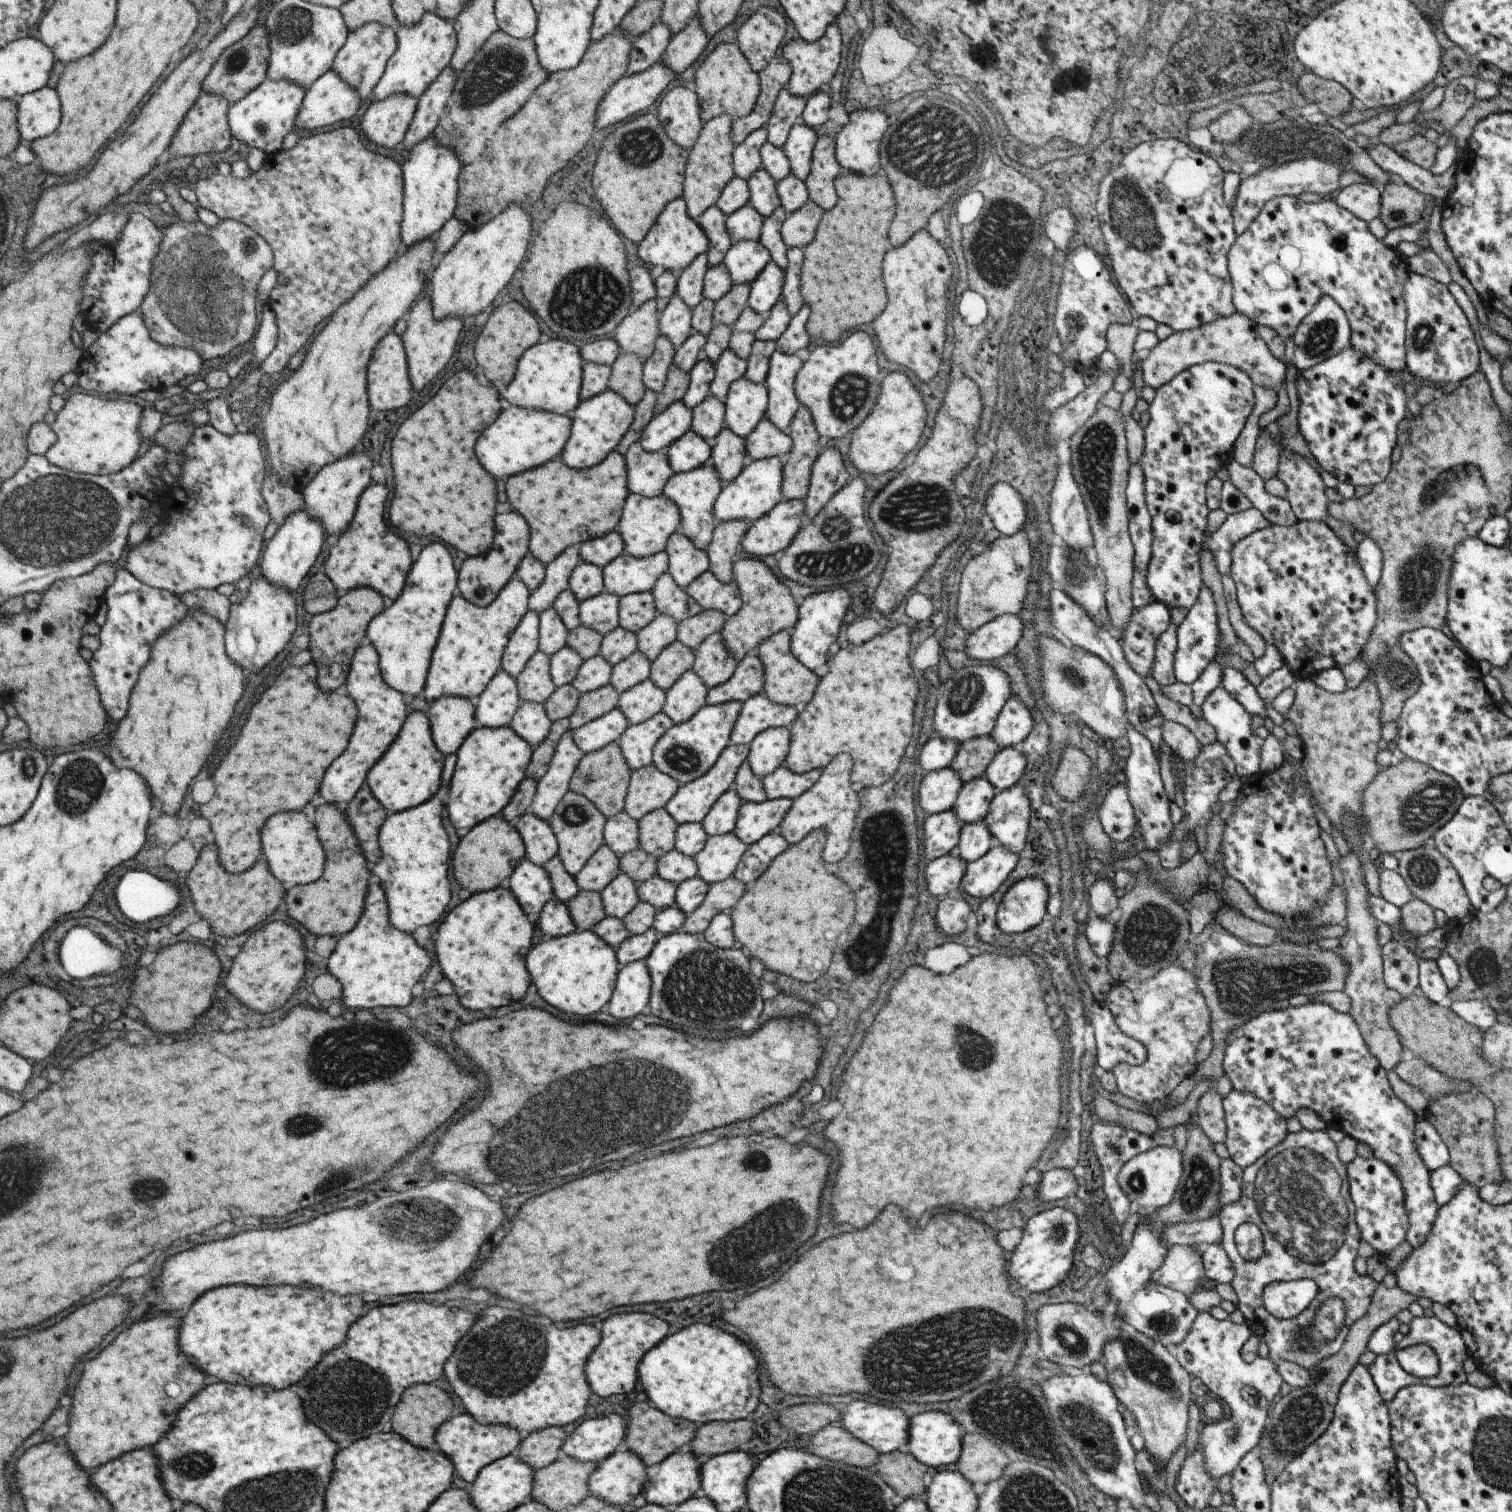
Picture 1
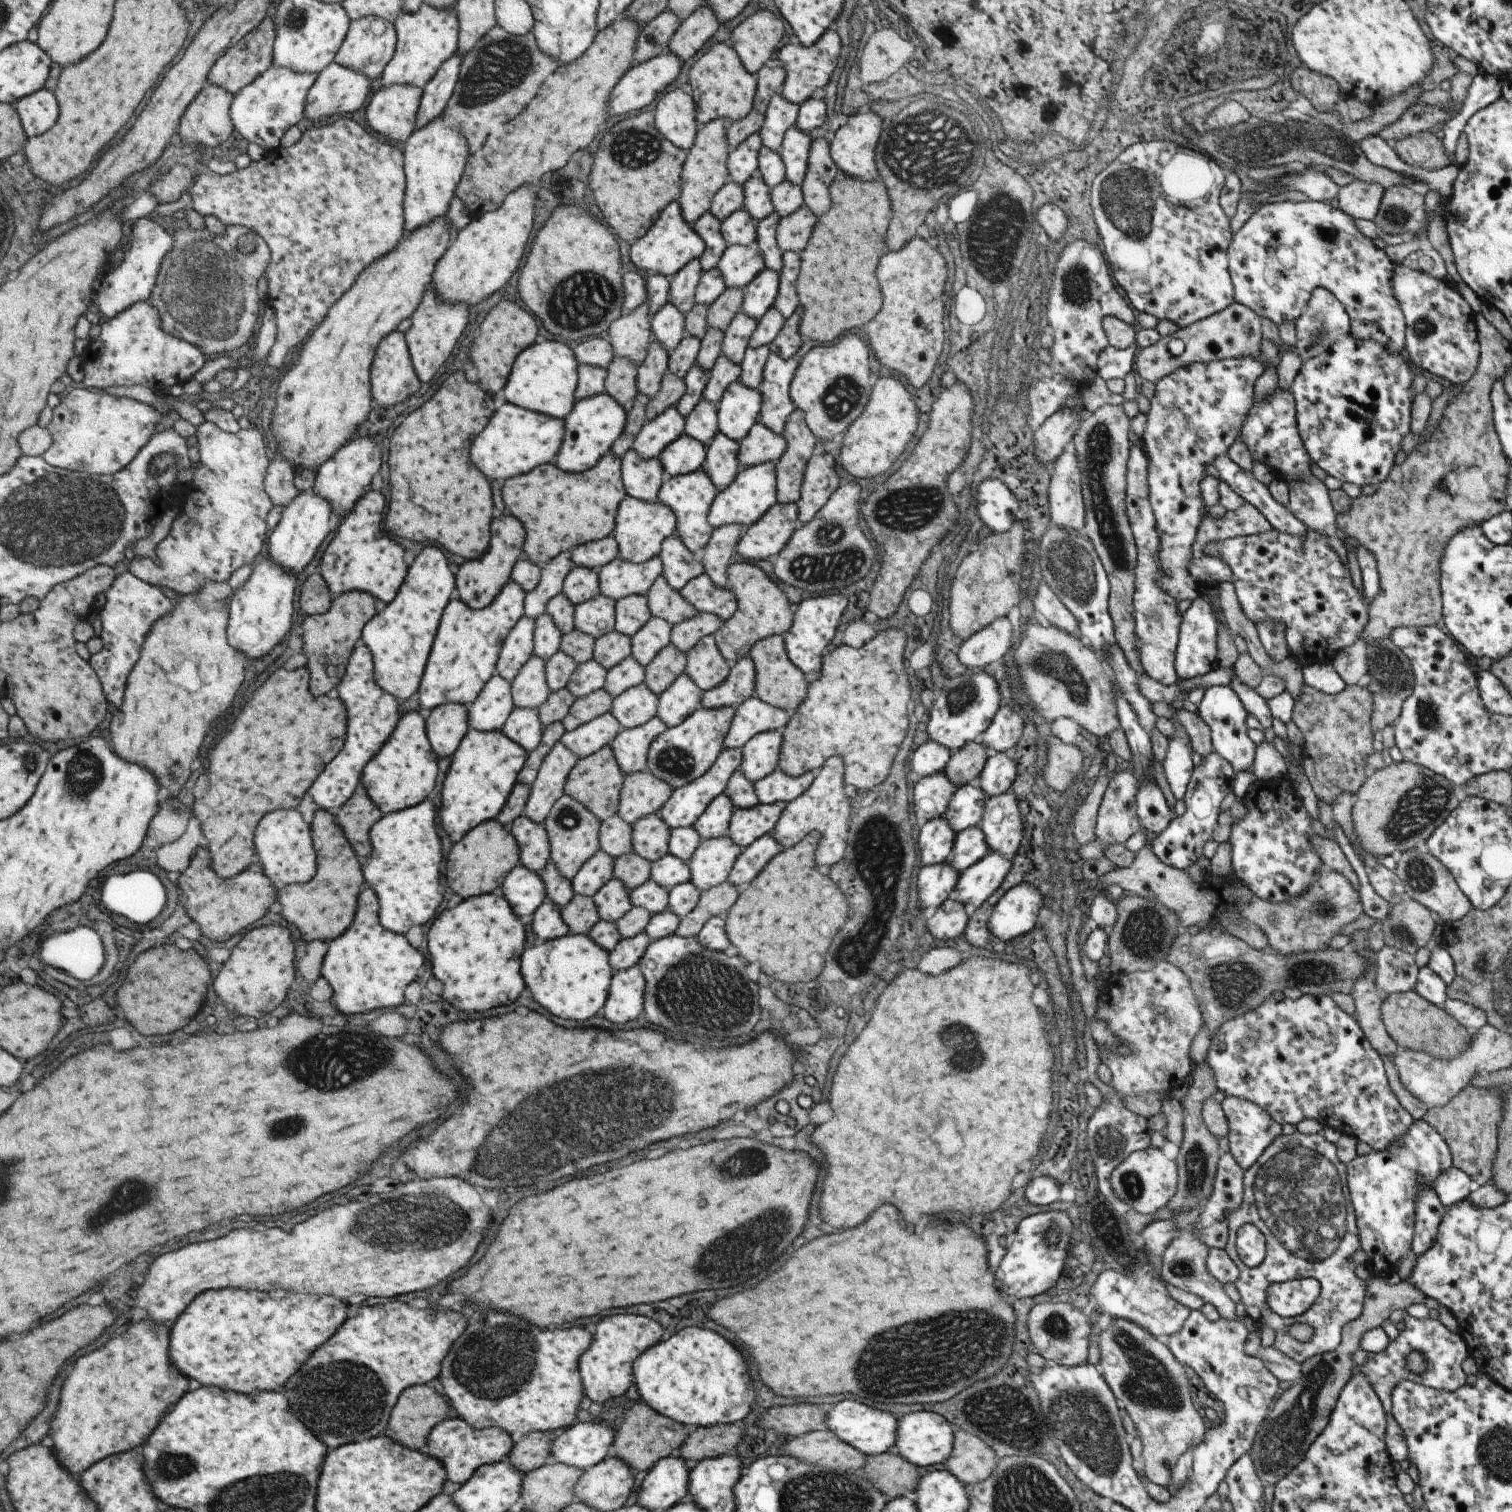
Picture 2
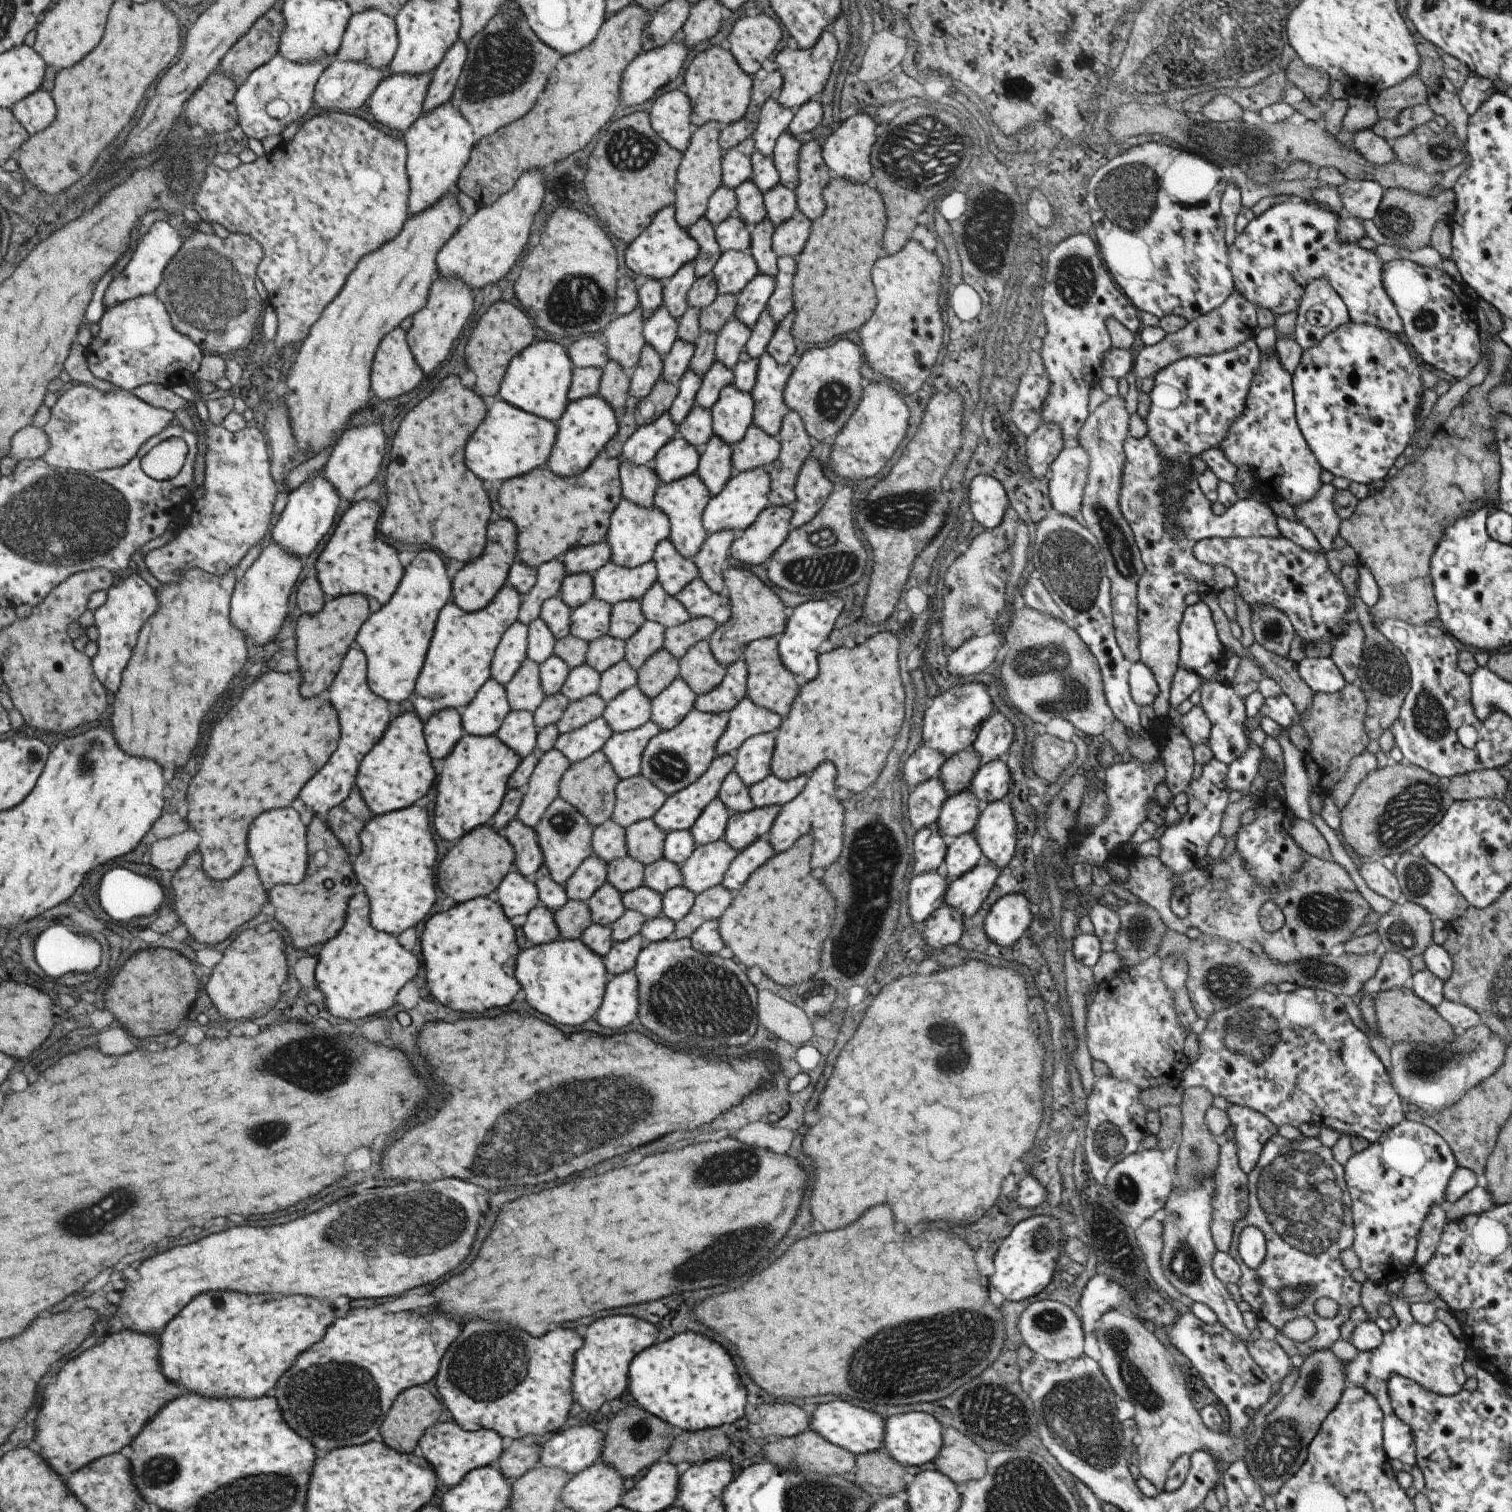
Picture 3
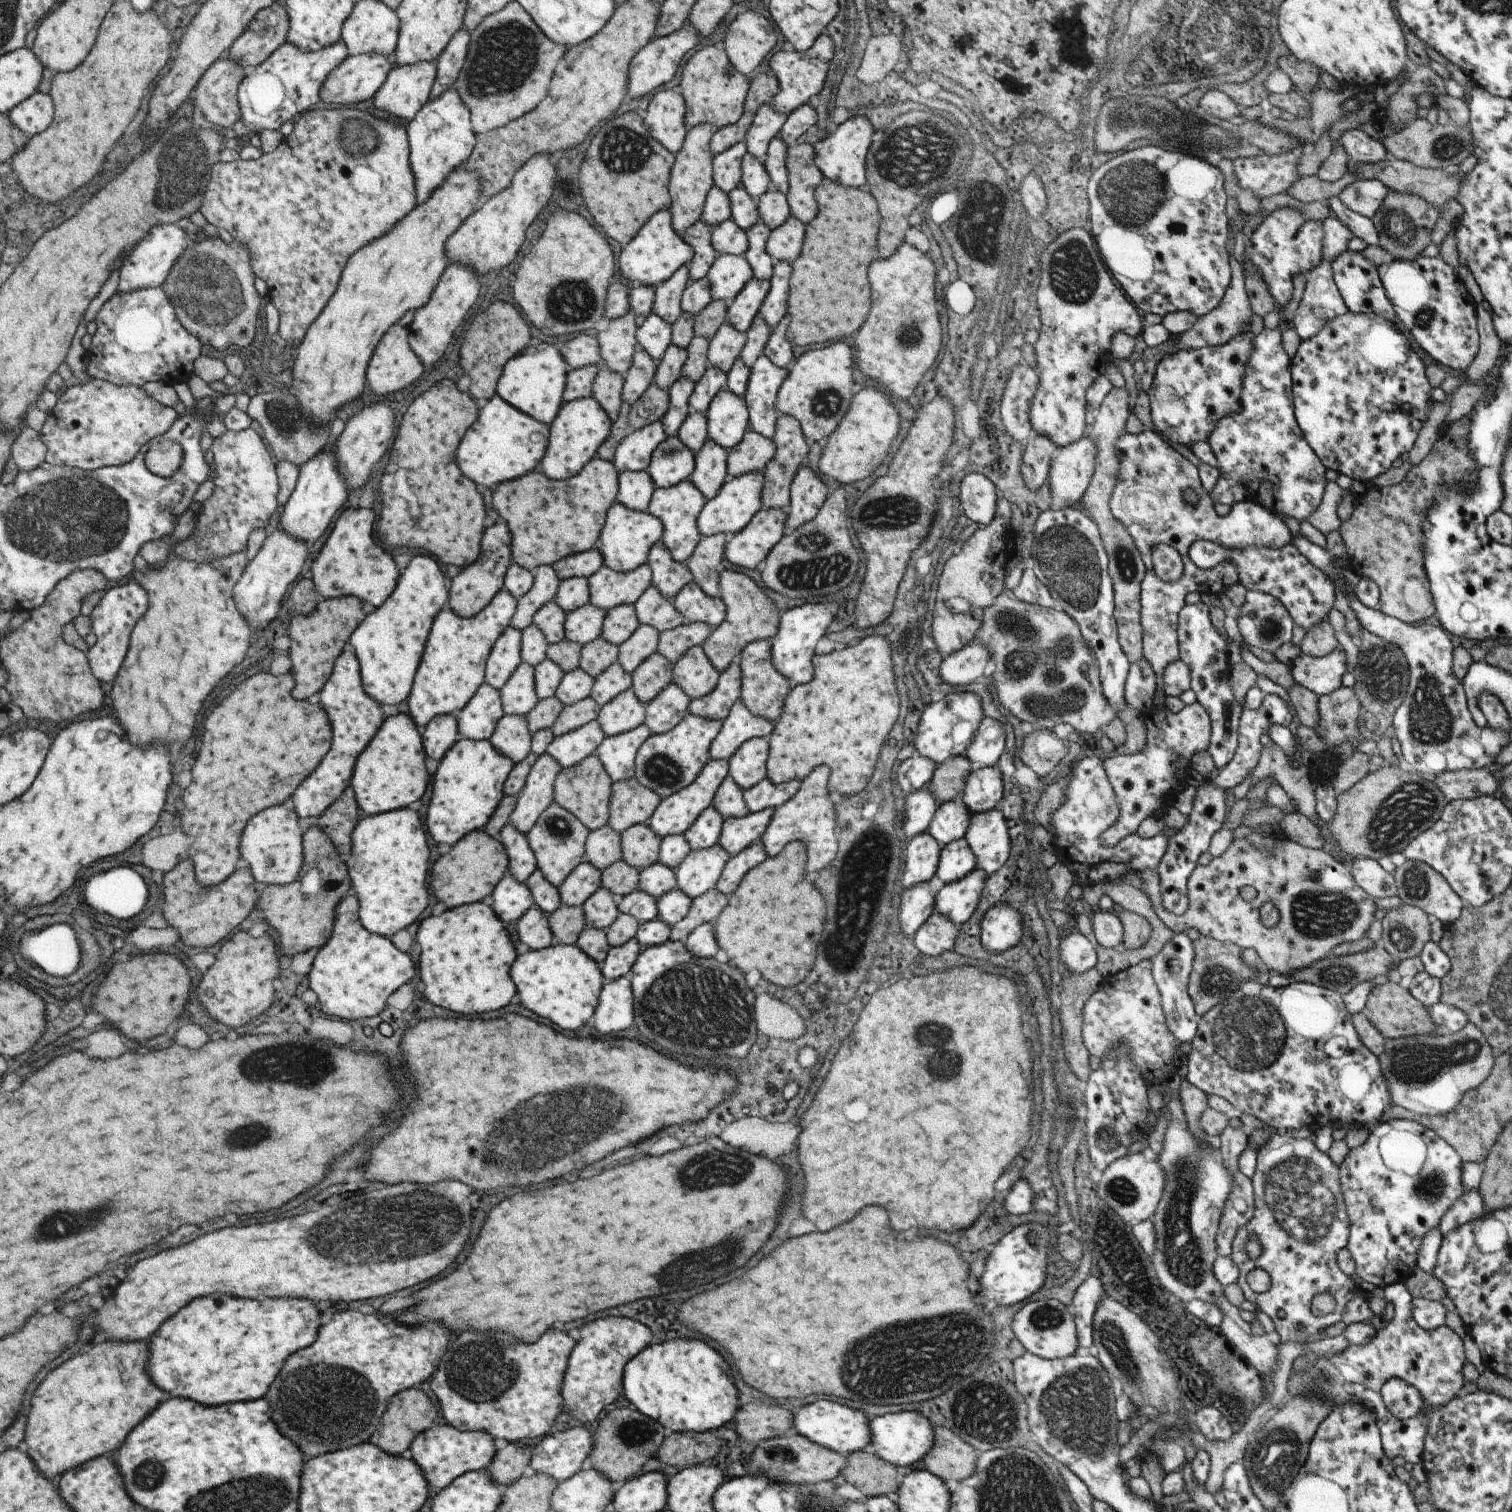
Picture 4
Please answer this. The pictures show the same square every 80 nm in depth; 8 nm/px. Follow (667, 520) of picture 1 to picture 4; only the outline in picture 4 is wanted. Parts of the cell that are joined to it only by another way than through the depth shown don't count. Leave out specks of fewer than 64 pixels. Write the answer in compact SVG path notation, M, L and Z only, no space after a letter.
M614 502L606 512L594 548L601 553L603 565L615 572L627 572L646 562L649 549L660 540L663 531L662 522L646 510L631 510Z

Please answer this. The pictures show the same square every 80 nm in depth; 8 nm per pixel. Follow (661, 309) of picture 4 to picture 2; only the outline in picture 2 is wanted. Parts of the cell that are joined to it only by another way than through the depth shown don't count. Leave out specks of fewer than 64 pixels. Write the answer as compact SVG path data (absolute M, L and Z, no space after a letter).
M694 258L669 278L669 302L673 303L680 313L685 314L695 304L695 287L702 271L699 259Z

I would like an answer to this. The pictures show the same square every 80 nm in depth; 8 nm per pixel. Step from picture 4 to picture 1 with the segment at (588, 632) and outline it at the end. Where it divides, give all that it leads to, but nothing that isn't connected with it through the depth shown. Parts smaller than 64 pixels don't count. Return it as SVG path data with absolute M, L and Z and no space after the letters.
M603 590L578 604L578 619L581 625L604 635L618 626L618 602L616 594Z

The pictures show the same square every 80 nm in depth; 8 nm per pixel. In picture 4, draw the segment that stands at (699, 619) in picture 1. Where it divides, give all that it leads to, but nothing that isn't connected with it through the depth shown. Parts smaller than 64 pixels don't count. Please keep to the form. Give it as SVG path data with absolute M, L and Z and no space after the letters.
M685 622L658 634L656 652L674 663L688 648L701 645L710 632L704 622Z

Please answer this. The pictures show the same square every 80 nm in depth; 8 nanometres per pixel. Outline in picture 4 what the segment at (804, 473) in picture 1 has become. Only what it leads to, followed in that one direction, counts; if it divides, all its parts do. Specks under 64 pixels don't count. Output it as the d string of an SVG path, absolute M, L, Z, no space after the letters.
M779 414L777 421L775 422L775 430L773 430L773 437L771 439L773 446L775 446L775 454L762 470L764 481L760 497L763 509L780 508L784 510L789 504L789 487L792 478L796 473L796 470L804 463L808 452L805 440L803 434L801 434L797 420L790 416Z

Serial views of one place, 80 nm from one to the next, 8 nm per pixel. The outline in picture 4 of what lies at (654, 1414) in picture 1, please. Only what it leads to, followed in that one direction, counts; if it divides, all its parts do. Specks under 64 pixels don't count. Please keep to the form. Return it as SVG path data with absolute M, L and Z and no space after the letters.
M628 1406L607 1409L603 1418L596 1421L593 1434L594 1445L590 1450L586 1467L595 1469L607 1477L611 1484L617 1486L627 1478L635 1476L644 1467L651 1466L667 1432L658 1422L648 1419L637 1409Z

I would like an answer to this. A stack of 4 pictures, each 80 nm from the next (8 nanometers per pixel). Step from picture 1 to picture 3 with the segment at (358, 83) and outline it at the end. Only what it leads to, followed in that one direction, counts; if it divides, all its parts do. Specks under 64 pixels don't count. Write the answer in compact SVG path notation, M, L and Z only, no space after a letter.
M377 9L352 14L347 21L335 58L341 62L362 62L368 67L385 68L394 55L396 46L396 26L394 20Z

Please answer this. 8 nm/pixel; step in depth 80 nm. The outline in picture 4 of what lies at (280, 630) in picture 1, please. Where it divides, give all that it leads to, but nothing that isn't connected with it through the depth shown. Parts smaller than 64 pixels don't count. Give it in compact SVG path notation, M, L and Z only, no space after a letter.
M274 523L235 588L237 608L244 614L254 632L265 631L280 615L283 598L286 597L287 590L294 586L299 574L303 572L307 558L309 558L307 543L289 535Z

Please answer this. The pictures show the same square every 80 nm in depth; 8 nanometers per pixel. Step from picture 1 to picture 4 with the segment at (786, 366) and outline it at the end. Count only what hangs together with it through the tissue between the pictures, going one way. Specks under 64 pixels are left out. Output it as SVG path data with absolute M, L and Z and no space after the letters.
M760 355L750 366L747 386L742 396L748 410L748 426L763 438L772 439L775 422L779 416L775 410L775 398L781 382L787 376L785 367L773 365Z

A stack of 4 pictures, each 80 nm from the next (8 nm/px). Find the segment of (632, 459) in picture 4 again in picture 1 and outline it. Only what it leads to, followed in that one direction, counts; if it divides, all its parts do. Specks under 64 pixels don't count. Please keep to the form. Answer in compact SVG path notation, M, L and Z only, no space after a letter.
M682 400L672 402L663 412L653 416L650 422L645 425L638 441L647 452L661 452L665 450L671 442L677 440L686 430L690 430L691 421L692 409L686 407Z

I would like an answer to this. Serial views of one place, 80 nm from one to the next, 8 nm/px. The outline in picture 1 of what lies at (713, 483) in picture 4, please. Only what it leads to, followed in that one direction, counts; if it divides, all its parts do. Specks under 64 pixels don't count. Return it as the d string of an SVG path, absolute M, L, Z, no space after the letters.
M724 426L711 443L708 462L715 467L722 484L733 480L747 462L744 442Z

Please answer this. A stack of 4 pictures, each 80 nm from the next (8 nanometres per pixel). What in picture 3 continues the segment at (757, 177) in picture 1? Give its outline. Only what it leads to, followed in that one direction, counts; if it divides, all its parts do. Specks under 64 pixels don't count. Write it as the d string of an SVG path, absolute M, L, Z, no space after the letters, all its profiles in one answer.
M751 179L743 181L734 188L737 199L735 214L748 226L758 223L765 218L762 192L754 185Z

